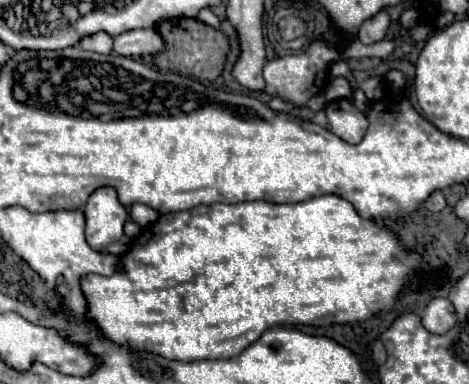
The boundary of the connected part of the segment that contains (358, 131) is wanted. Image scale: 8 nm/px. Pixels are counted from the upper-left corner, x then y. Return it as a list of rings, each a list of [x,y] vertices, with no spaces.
[[[341,100],[329,102],[325,112],[333,134],[351,144],[363,140],[367,132],[367,118],[353,106],[353,102],[341,102]]]

